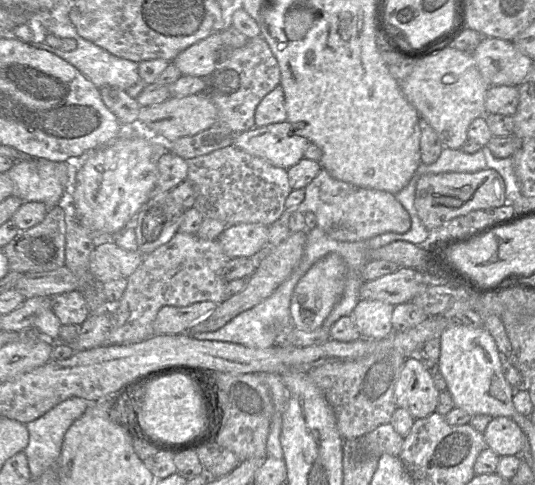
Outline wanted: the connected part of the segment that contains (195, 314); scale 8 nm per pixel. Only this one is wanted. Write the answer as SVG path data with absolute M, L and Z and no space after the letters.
M213 301L197 302L185 307L163 306L153 324L155 334L181 334L208 317L218 306Z

